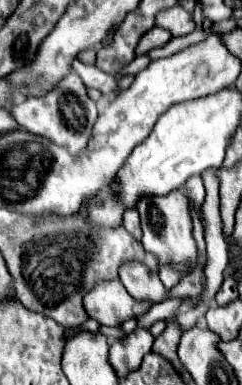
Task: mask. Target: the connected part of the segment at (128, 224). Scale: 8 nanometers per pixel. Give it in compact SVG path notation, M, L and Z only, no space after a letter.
M129 211L127 215L123 215L123 227L125 227L137 241L141 241L141 227L139 227L139 213L137 213L137 211Z

